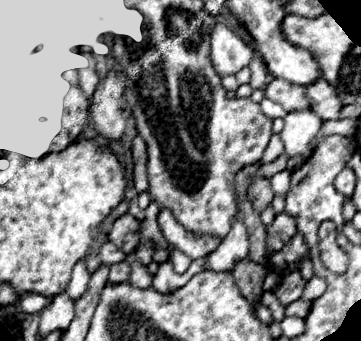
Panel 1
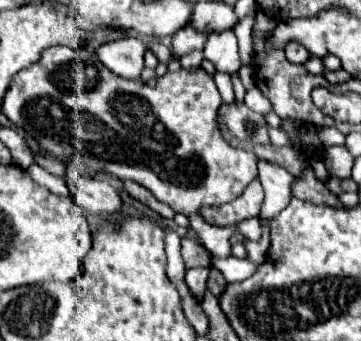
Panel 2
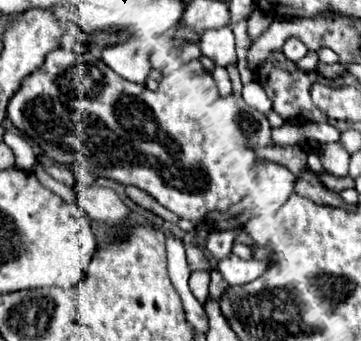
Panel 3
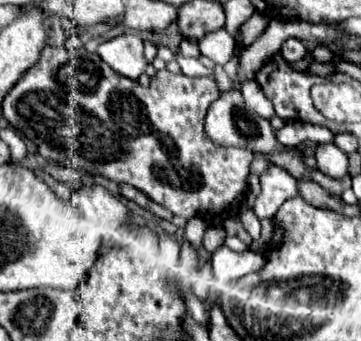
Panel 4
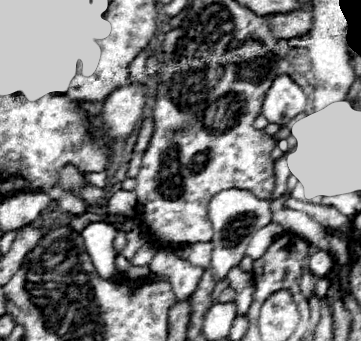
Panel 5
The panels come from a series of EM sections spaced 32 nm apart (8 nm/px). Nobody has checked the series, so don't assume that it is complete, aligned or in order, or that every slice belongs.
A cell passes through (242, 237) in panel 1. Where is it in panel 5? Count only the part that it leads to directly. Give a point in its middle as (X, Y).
(182, 278)

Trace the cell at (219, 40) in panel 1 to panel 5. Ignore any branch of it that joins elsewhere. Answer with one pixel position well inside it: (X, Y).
(284, 100)

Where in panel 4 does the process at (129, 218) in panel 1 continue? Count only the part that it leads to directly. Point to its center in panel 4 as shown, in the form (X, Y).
(187, 253)

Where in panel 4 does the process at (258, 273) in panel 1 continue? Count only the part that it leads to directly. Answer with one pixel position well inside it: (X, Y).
(311, 192)

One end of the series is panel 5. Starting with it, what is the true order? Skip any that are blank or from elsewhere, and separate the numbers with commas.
5, 4, 3, 2, 1

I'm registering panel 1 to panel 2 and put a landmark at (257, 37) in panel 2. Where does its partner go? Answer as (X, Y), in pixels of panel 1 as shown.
(332, 144)

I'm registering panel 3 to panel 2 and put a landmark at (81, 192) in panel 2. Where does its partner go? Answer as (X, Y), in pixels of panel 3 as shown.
(83, 195)

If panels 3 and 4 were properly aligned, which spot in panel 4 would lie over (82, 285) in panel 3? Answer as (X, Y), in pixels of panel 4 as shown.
(84, 284)

